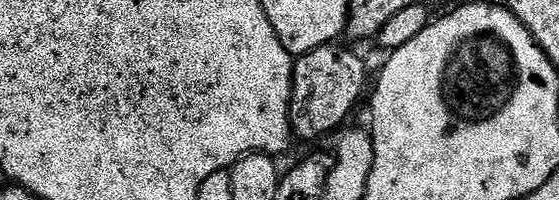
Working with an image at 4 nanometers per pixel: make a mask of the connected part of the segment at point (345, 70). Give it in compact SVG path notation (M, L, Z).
M343 43L322 45L308 53L298 54L291 75L294 136L315 141L333 132L338 125L346 126L347 116L354 111L363 92L365 97L368 89L366 63L353 50L346 49Z

